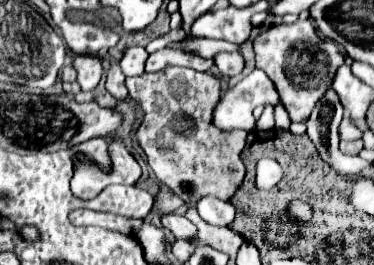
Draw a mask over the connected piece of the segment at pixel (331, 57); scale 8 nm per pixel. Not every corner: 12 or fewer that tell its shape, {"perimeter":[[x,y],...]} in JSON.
{"perimeter":[[302,21],[254,39],[290,119],[308,121],[344,63]]}

